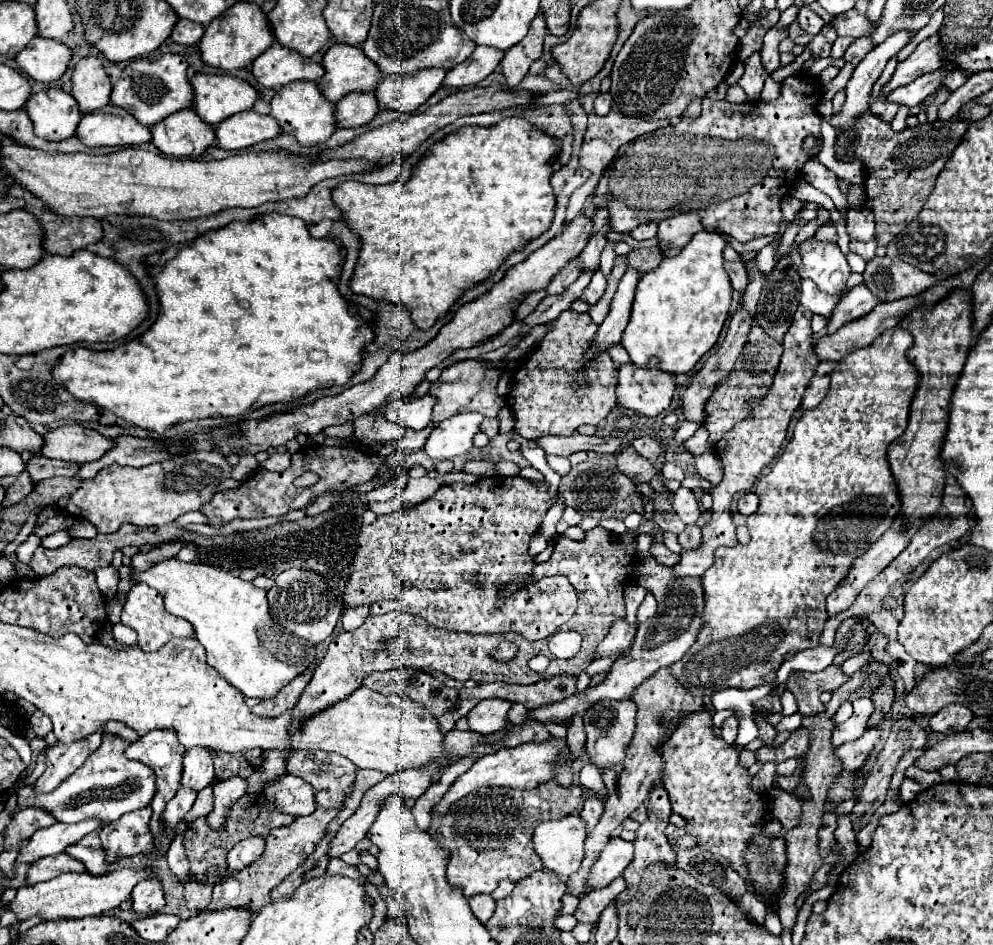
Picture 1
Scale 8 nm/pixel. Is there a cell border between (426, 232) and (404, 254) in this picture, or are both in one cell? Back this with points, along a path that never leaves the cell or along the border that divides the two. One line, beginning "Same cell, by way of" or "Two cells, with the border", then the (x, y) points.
Same cell, by way of (420, 237)

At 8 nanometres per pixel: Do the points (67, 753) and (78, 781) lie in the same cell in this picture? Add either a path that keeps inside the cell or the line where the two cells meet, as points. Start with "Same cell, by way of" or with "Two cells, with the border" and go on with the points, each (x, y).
Two cells, with the border (33, 786), (37, 792), (53, 792), (55, 788), (58, 788), (73, 772), (76, 772), (85, 763), (85, 760), (99, 748), (102, 742), (102, 731)

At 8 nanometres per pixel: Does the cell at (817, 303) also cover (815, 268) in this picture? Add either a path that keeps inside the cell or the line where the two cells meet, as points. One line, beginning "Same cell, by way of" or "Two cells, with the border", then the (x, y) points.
Two cells, with the border (802, 279), (813, 280), (813, 282), (815, 282), (815, 284), (817, 284), (817, 286), (827, 294), (833, 296), (841, 295)

